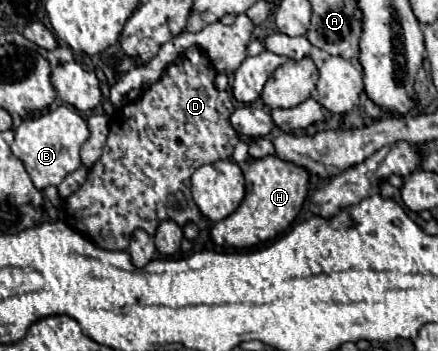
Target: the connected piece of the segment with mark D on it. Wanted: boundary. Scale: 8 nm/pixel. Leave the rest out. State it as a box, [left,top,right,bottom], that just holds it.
[65,46,239,250]

